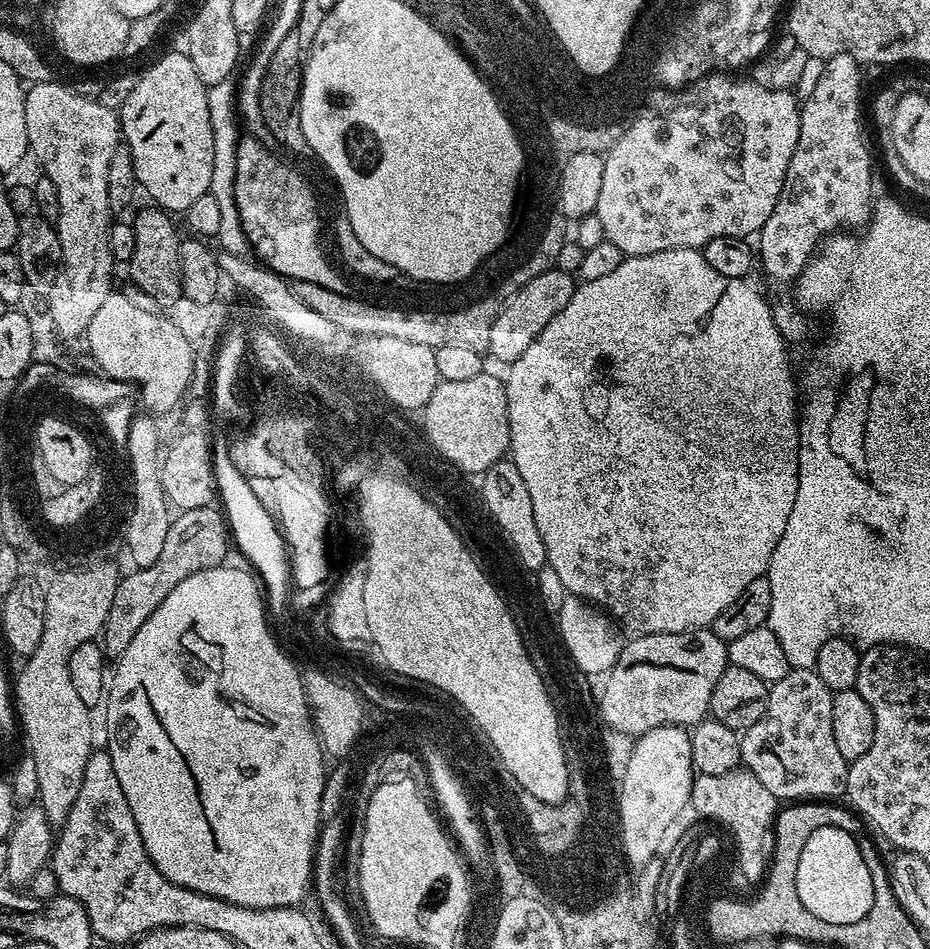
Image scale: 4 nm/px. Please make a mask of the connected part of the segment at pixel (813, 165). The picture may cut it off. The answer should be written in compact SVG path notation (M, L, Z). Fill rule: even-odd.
M843 52L837 56L831 56L829 60L824 61L824 69L822 74L818 76L818 82L815 83L814 90L810 96L802 100L800 106L800 125L798 126L798 146L794 146L794 154L790 158L790 166L786 166L786 178L782 190L778 194L778 202L774 202L774 210L770 210L770 218L766 218L766 222L760 228L758 239L760 239L760 248L758 244L758 264L764 267L764 272L776 284L791 285L796 277L800 275L800 271L808 264L808 259L812 253L816 251L818 245L829 234L835 234L841 230L855 229L855 224L865 219L869 215L870 209L874 203L874 195L872 196L872 156L868 153L868 144L864 141L864 120L860 117L860 90L862 83L860 81L861 64L854 58L850 58L850 54Z

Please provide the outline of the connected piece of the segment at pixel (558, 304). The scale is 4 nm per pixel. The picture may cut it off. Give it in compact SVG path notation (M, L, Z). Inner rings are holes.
M558 267L550 268L538 274L537 278L532 278L501 308L493 329L490 330L489 355L493 355L505 364L511 364L520 358L531 342L534 342L534 338L545 328L546 323L550 322L550 319L554 318L558 311L570 302L577 283L573 273L562 271Z

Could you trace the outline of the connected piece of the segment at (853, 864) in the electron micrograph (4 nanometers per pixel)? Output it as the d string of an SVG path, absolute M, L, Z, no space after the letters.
M826 826L814 830L810 838L806 838L806 846L802 846L802 858L798 858L798 895L804 896L804 905L812 912L820 912L822 922L849 924L858 922L858 918L866 918L870 906L874 906L874 878L870 878L869 868L858 850L858 842L844 828Z

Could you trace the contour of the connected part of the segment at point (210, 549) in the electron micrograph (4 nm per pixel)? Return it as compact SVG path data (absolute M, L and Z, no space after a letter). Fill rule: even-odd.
M219 507L180 512L171 521L159 557L150 566L132 570L129 576L127 573L114 590L110 614L106 614L106 622L98 637L105 657L119 658L126 654L130 642L134 642L134 634L138 634L138 630L142 630L142 622L146 622L146 618L150 618L150 614L158 610L162 602L166 602L166 594L170 594L170 590L174 590L182 578L190 578L190 574L198 574L198 570L223 565L224 556L229 551L229 525Z

